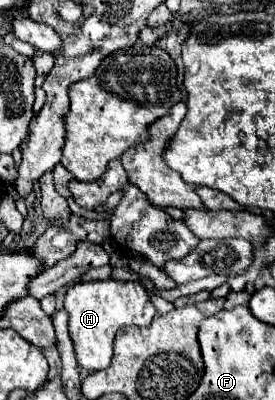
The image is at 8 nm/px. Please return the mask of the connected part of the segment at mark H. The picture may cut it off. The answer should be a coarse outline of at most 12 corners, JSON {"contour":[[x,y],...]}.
{"contour":[[77,282],[65,294],[81,368],[111,364],[123,326],[155,316],[139,282]]}

